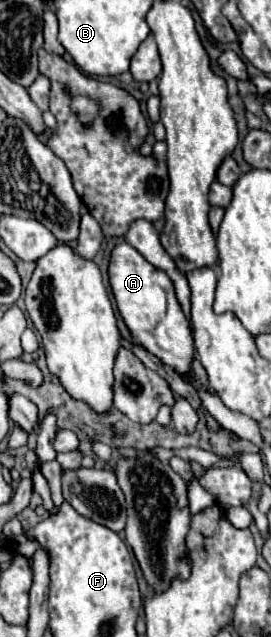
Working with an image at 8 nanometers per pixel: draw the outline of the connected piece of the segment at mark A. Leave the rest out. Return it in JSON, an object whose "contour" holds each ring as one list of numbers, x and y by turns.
{"contour":[[119,243,111,253,109,283,115,295,117,309,127,329,131,331,133,339,149,353,159,357,165,365,181,373,187,381,191,381,193,377,191,363,195,359,193,335,191,335,189,319,185,317,177,301,173,281,167,277,167,273,145,261,145,257,129,243]]}

